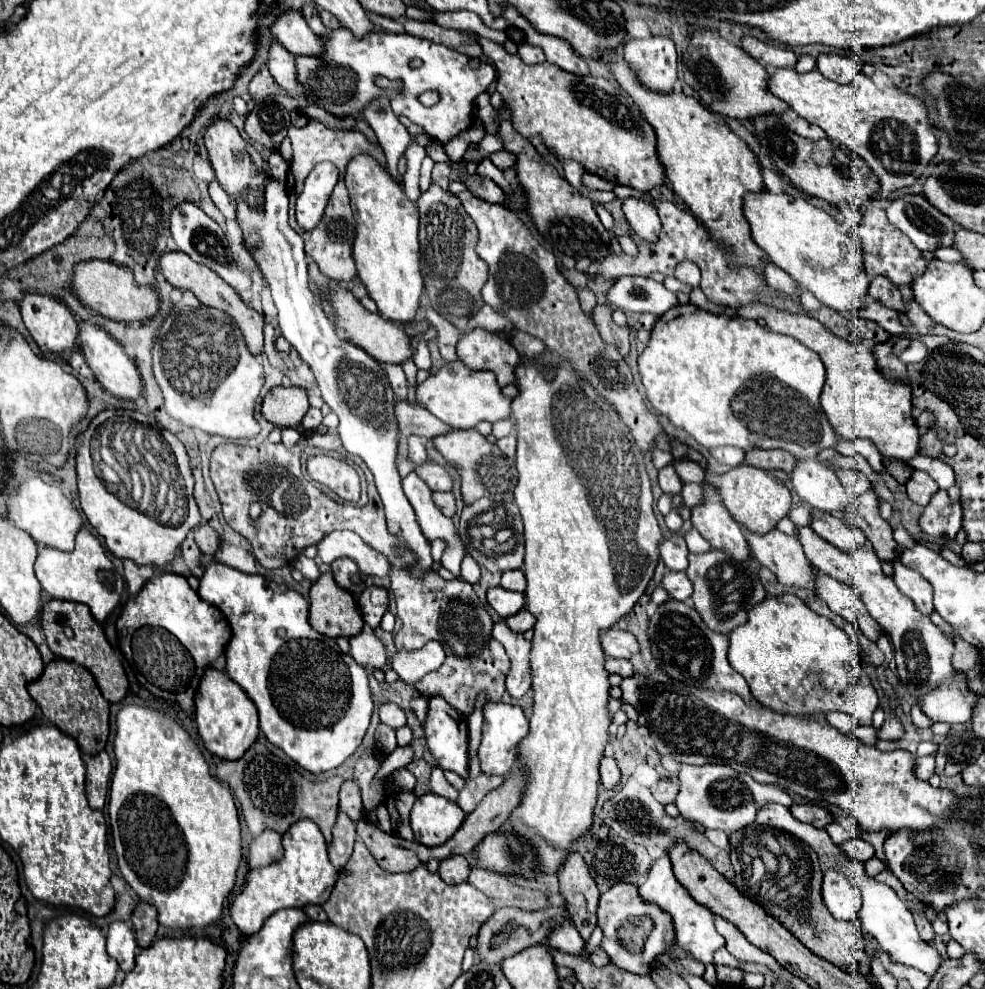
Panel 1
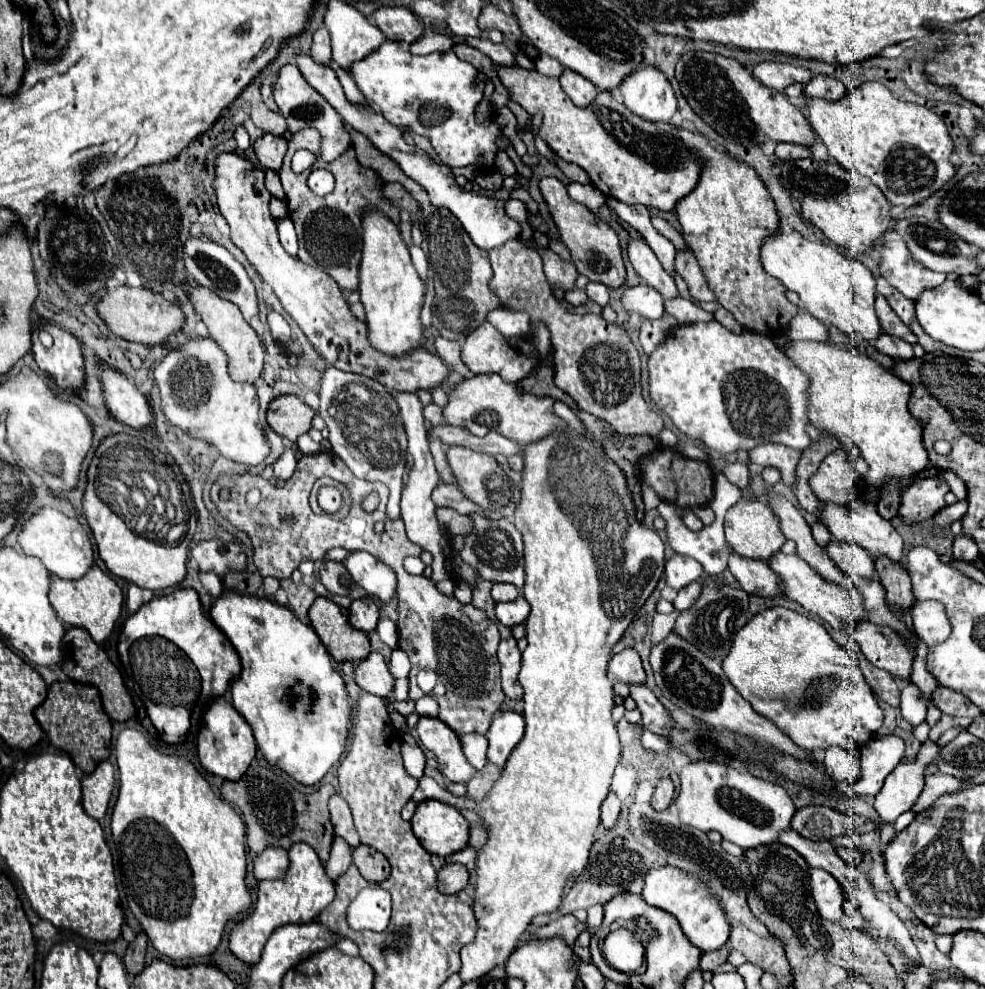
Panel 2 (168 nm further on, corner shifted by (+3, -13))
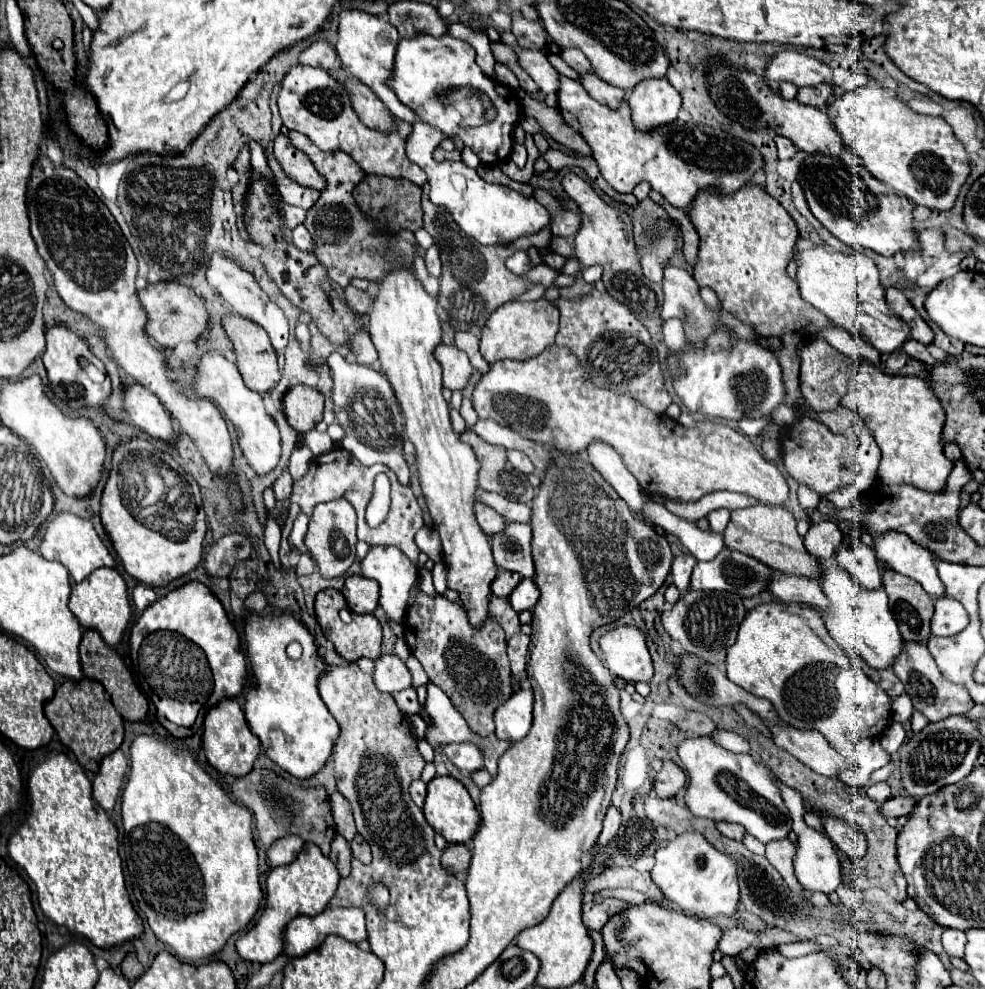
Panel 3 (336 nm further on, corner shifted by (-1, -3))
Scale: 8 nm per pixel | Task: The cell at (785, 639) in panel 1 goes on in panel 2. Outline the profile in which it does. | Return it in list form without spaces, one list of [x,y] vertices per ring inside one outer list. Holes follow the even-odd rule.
[[[775,606],[755,614],[735,636],[735,642],[723,660],[723,672],[755,712],[773,720],[797,746],[811,752],[823,752],[829,746],[859,750],[883,724],[883,712],[875,700],[875,692],[857,666],[857,658],[845,652],[845,648],[827,634],[823,624],[789,608]]]

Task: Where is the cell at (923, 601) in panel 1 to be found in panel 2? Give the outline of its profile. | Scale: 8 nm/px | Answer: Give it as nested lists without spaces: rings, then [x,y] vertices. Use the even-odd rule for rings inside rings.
[[[935,600],[915,602],[911,608],[911,614],[913,614],[915,630],[925,640],[927,646],[949,638],[951,624],[941,602],[935,602]]]

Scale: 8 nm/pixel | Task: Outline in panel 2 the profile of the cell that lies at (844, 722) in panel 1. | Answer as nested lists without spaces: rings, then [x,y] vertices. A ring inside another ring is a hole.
[[[831,746],[825,750],[823,768],[835,782],[855,786],[859,782],[859,752]]]

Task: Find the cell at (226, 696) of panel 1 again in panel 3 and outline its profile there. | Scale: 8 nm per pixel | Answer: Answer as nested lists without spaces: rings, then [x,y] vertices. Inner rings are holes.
[[[225,698],[215,708],[211,708],[205,716],[205,732],[203,732],[203,750],[207,754],[209,764],[221,772],[231,776],[245,776],[251,772],[253,762],[259,754],[259,738],[249,730],[243,710],[237,700]]]

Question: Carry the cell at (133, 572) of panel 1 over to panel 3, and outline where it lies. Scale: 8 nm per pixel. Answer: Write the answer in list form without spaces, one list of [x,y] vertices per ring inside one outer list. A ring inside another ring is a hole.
[[[137,584],[135,586],[135,590],[133,590],[133,604],[135,604],[135,608],[139,610],[139,612],[143,612],[149,604],[153,604],[157,600],[157,594],[153,592],[153,588],[151,586],[147,586],[147,584]]]

